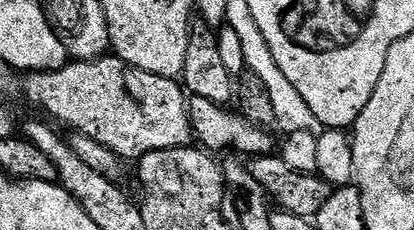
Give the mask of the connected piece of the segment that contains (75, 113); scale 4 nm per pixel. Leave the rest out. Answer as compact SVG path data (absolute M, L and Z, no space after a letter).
M117 55L97 61L71 60L50 73L27 73L21 78L22 93L47 118L55 117L75 134L96 139L118 158L137 162L138 158L161 149L180 149L194 141L190 126L188 97L173 77L140 71Z

